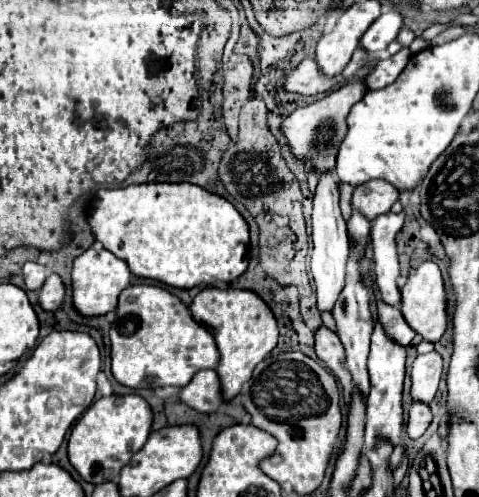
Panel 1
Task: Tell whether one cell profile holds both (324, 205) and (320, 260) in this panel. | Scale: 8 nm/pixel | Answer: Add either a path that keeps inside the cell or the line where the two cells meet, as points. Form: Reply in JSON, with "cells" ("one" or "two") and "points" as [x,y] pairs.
{"cells":"one","points":[[321,232]]}

